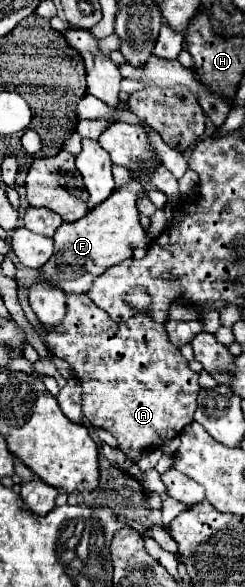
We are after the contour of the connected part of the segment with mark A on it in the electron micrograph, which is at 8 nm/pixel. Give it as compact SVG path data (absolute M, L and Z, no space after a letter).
M131 288L125 301L135 310L135 316L127 322L113 322L89 300L87 294L67 294L65 320L61 320L57 328L45 332L45 346L57 358L63 358L73 366L75 376L83 386L83 414L87 422L95 428L109 428L109 432L119 440L121 450L137 462L143 450L165 444L193 422L193 414L197 410L199 374L189 368L181 350L171 344L165 326L157 324L147 314L151 310L151 296L143 288Z

